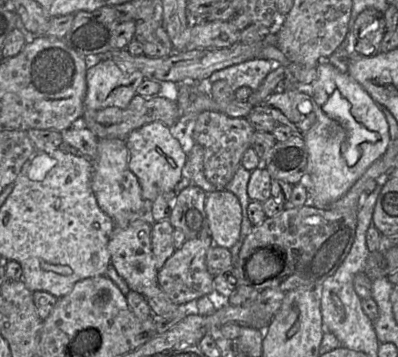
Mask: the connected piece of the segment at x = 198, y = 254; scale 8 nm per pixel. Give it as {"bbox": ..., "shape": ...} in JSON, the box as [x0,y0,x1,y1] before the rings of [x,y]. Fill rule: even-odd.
{"bbox":[158,235,214,308],"shape":[[[210,235],[186,240],[182,247],[175,250],[158,270],[158,285],[175,305],[186,308],[187,303],[196,301],[214,290],[214,276],[208,272],[205,262],[206,253],[213,244]]]}

